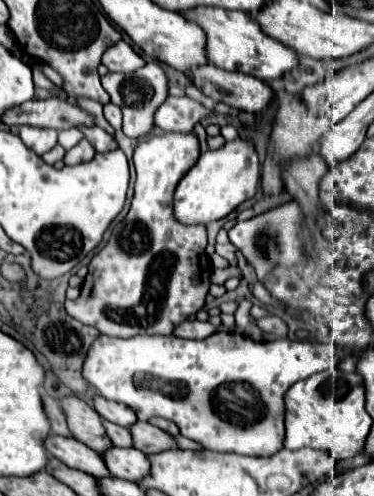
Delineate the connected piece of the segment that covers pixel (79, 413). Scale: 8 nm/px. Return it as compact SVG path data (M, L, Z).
M65 397L61 399L61 407L67 415L69 429L77 441L85 443L101 455L113 447L103 427L103 417L91 405L81 401L79 397Z

